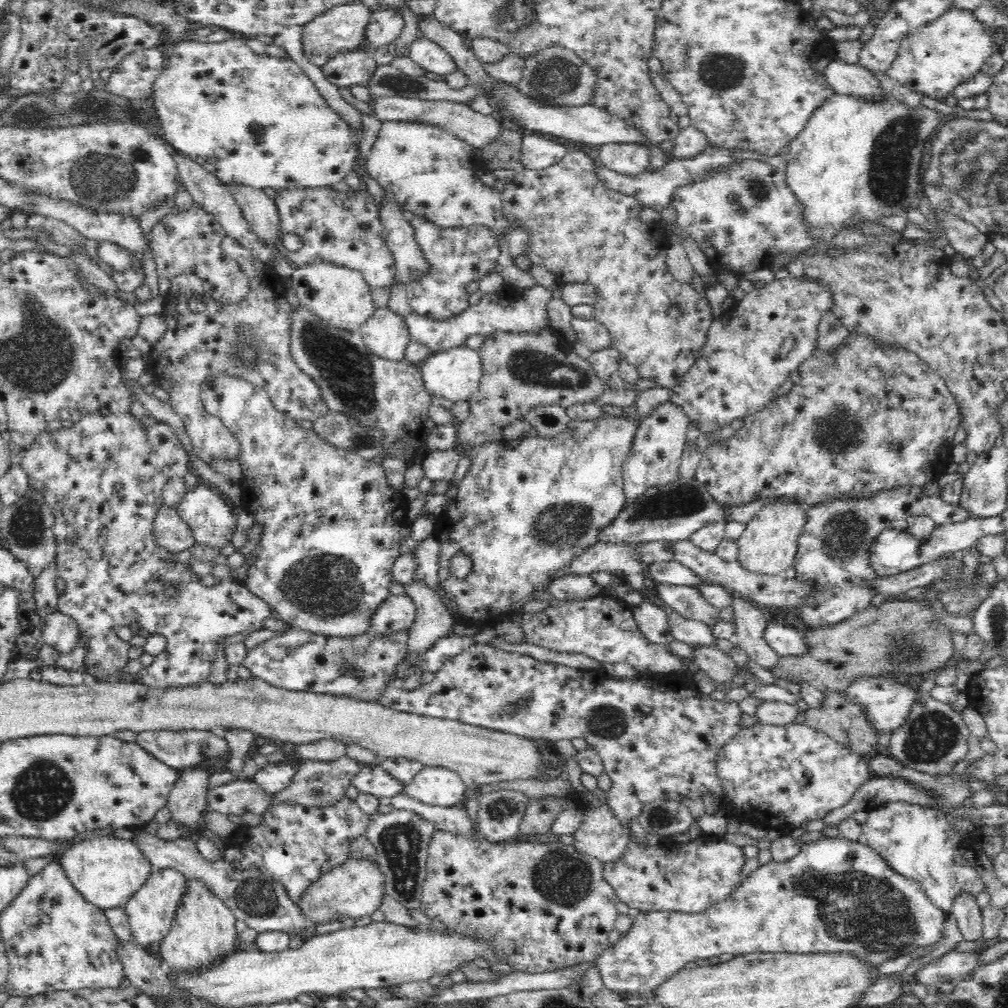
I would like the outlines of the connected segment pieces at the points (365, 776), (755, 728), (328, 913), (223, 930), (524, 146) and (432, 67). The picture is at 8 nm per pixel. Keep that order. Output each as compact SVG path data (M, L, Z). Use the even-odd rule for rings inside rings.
M380 763L366 765L358 770L356 776L350 778L350 785L360 793L366 793L379 799L393 797L403 792L402 784L398 783Z
M755 723L750 727L740 727L738 732L735 732L734 736L730 738L730 741L718 751L716 760L714 760L714 775L718 779L718 791L722 798L721 806L725 809L725 814L728 817L734 818L738 821L738 824L754 824L762 825L769 829L777 829L786 826L804 827L808 822L812 820L824 820L825 816L831 810L836 810L845 804L850 802L850 799L858 792L858 789L867 781L874 777L874 773L871 771L870 766L866 762L866 758L862 757L858 753L854 752L848 746L839 744L837 741L832 740L830 736L823 734L818 730L814 730L808 726L797 726L797 725L771 725Z
M346 859L340 866L323 872L322 876L310 882L304 888L304 892L300 892L300 898L294 902L294 905L298 907L298 913L315 927L334 922L334 920L356 921L362 916L371 916L378 909L383 883L383 873L374 865L370 865L368 861Z
M184 878L184 892L176 906L170 933L162 940L157 956L165 967L178 971L196 971L224 958L239 941L231 908L214 894L201 878Z
M523 134L522 142L520 142L520 163L522 163L522 169L542 170L562 160L566 152L566 147L561 143L537 134Z
M416 39L408 48L409 57L426 72L447 76L458 70L454 57L432 40Z

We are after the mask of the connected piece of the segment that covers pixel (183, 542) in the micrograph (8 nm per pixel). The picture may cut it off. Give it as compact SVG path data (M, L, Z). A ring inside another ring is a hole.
M164 505L161 510L154 522L158 544L172 552L182 552L197 544L192 528L182 519L178 510L168 505Z

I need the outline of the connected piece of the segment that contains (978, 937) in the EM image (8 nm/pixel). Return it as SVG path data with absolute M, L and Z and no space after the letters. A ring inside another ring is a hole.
M960 895L950 912L956 917L963 938L968 942L983 942L982 911L970 895Z

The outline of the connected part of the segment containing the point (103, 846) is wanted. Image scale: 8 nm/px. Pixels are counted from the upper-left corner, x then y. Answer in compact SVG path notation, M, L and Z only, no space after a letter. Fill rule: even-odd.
M94 837L71 843L58 856L59 866L70 884L86 902L101 909L123 907L144 884L152 870L132 839Z

